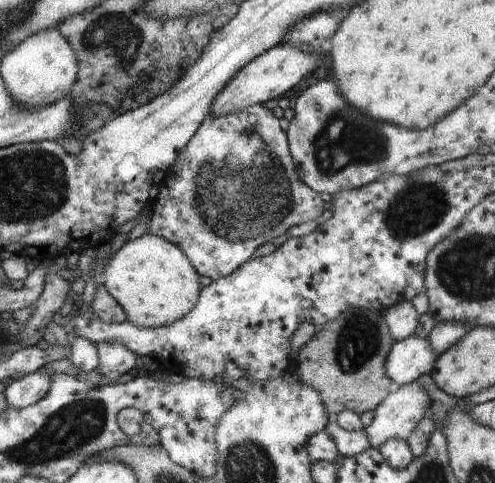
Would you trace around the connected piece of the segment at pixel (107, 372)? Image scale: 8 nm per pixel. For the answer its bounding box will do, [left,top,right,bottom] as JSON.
[96,343,137,381]

